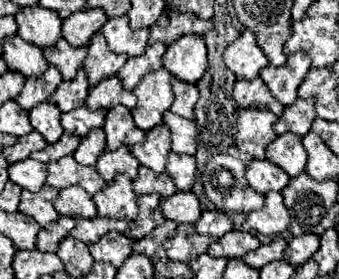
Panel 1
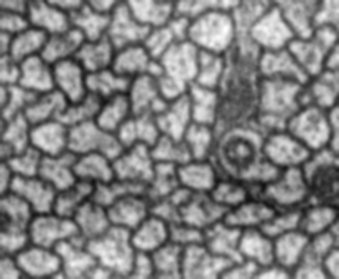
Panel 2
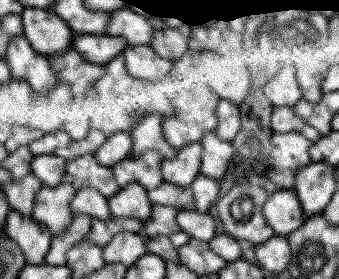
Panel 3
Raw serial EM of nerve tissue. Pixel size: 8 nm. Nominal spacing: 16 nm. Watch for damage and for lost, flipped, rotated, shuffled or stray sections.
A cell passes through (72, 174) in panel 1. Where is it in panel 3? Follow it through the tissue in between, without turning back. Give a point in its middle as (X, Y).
(85, 171)

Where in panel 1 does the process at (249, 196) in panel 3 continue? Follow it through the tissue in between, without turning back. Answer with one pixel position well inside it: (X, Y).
(224, 178)

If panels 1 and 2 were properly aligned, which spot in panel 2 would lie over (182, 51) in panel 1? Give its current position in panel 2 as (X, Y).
(208, 25)

